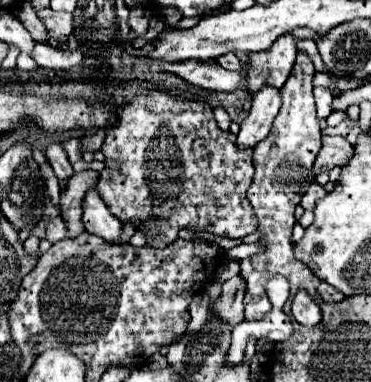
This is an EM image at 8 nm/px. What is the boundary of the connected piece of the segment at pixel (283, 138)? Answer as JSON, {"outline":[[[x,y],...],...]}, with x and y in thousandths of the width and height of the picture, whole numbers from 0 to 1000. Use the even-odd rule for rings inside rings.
{"outline":[[[803,134],[792,181],[787,181],[776,212],[765,217],[765,228],[755,233],[760,280],[755,280],[749,306],[739,312],[733,343],[712,369],[701,369],[685,385],[690,453],[685,453],[679,484],[668,495],[668,521],[695,568],[695,605],[712,615],[701,631],[722,652],[701,668],[663,673],[647,683],[647,720],[663,730],[663,746],[668,746],[668,767],[658,783],[663,840],[695,840],[717,819],[728,819],[733,793],[722,788],[722,772],[712,757],[717,736],[728,725],[765,720],[782,736],[782,783],[765,798],[771,825],[782,825],[787,777],[809,746],[819,746],[836,762],[836,757],[852,757],[863,741],[846,725],[836,725],[841,709],[792,673],[787,631],[782,631],[787,594],[798,584],[792,547],[819,510],[819,495],[830,495],[846,479],[841,432],[863,395],[863,343],[868,338],[863,338],[863,312],[852,306],[852,280],[846,280],[846,254],[841,254],[846,191],[852,191],[852,181],[846,181],[846,165],[836,160],[836,149],[814,134]],[[841,741],[852,741],[852,746],[841,751]]]}

